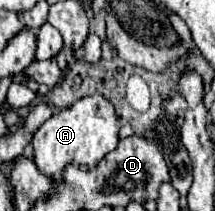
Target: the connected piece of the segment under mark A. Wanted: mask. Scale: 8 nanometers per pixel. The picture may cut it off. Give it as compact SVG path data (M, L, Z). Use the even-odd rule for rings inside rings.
M95 93L79 99L67 109L57 111L49 121L45 121L35 133L35 163L41 173L51 179L61 179L63 165L77 163L79 167L95 167L109 151L113 151L119 143L119 117L109 99Z

